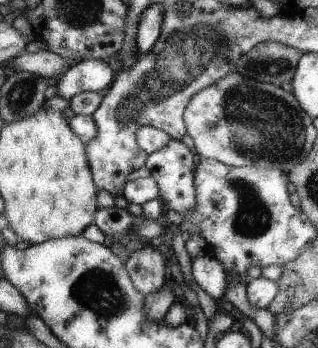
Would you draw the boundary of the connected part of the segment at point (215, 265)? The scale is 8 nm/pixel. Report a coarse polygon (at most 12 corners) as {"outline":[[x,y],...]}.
{"outline":[[207,254],[193,259],[194,281],[215,301],[223,300],[227,273]]}

